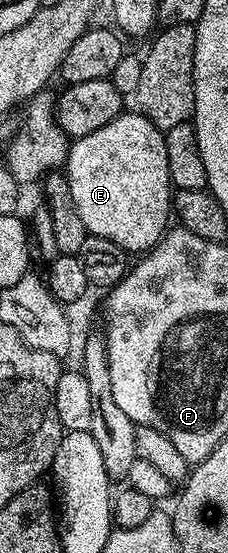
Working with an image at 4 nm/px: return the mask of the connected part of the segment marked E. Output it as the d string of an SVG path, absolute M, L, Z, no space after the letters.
M124 112L118 114L113 120L109 120L109 124L105 124L105 128L97 128L97 132L89 132L89 136L81 136L70 143L65 163L65 173L69 180L69 188L73 192L73 204L77 204L77 216L81 216L81 224L85 224L88 234L105 236L105 240L113 240L113 244L117 244L121 249L128 252L134 252L134 250L146 252L152 246L156 246L160 238L167 233L169 229L167 217L170 219L173 214L173 187L169 176L169 156L165 156L163 136L164 131L156 128L145 115L138 112L132 112L132 114Z

